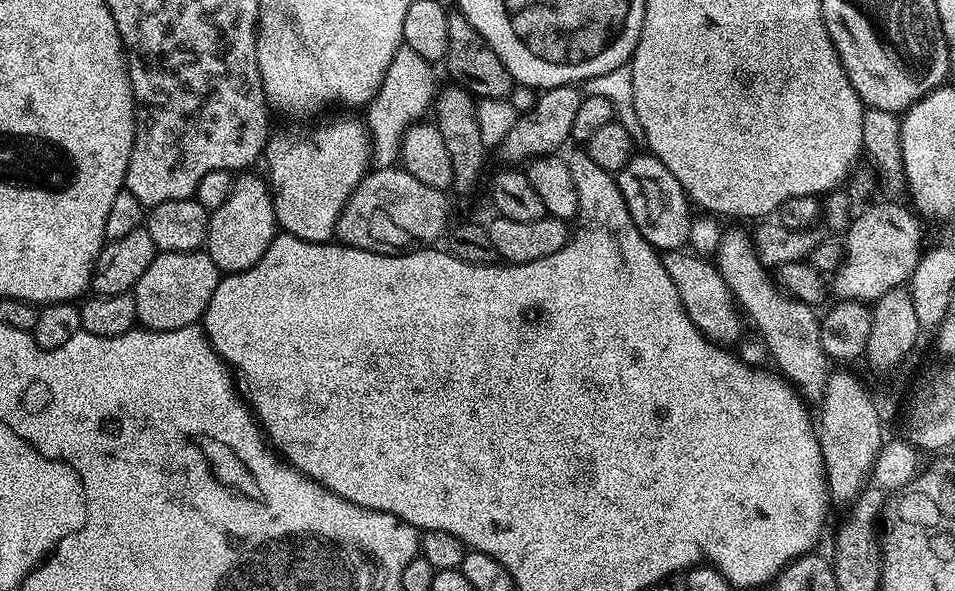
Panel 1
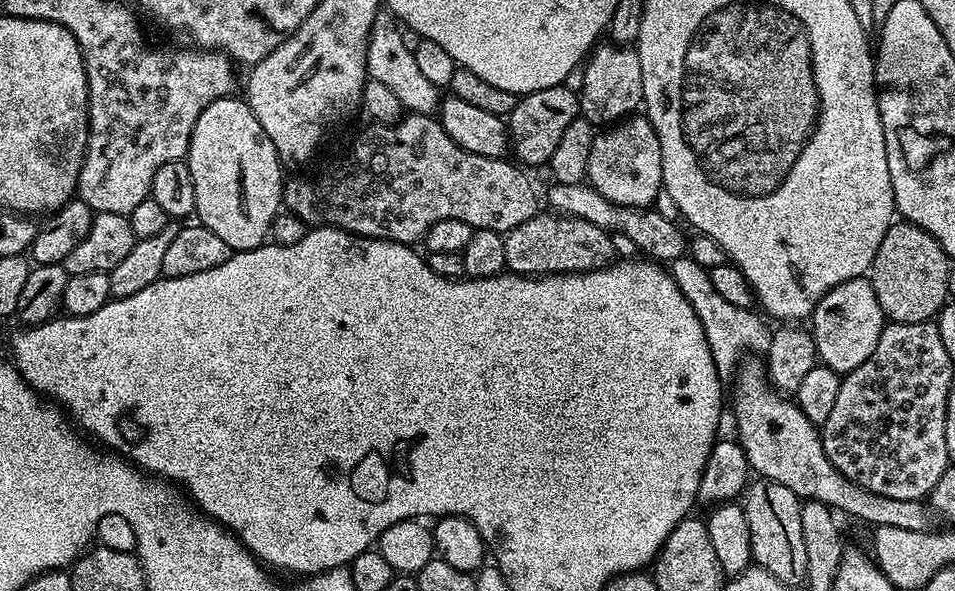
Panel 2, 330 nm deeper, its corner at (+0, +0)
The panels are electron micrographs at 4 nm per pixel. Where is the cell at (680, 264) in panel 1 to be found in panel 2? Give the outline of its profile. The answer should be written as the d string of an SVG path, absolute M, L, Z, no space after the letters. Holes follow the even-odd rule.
M760 358L741 359L739 367L734 373L734 383L732 388L732 416L736 419L736 432L742 450L748 459L748 467L757 477L765 480L778 482L778 486L786 486L786 490L794 490L794 494L804 500L817 500L827 504L829 508L837 513L845 512L848 516L853 516L856 520L865 520L876 528L882 526L898 526L898 530L918 530L927 532L933 527L933 513L927 503L918 500L903 500L902 498L886 498L882 494L874 494L854 482L850 482L835 466L826 458L824 449L824 437L821 429L796 405L795 399L781 394L772 387L771 380L768 379L766 364Z

